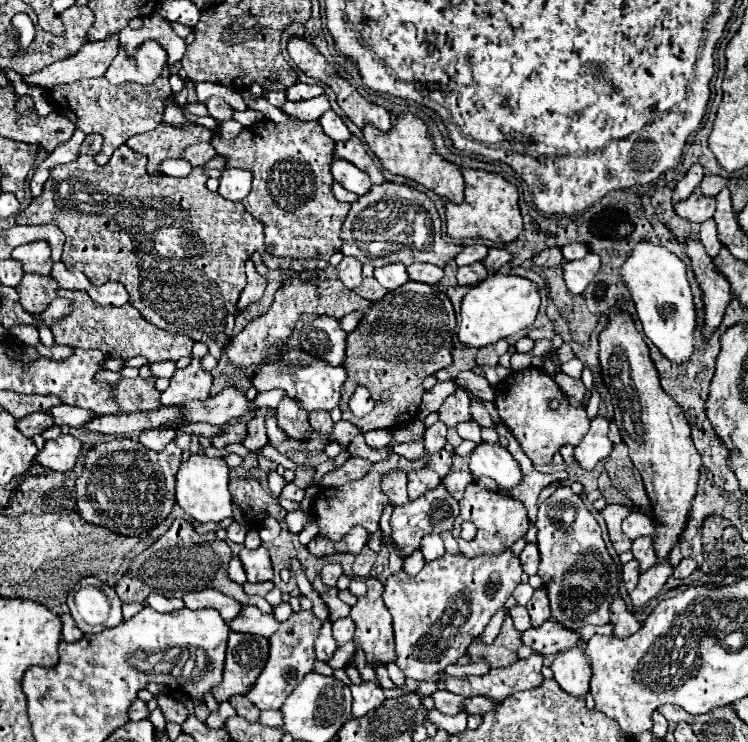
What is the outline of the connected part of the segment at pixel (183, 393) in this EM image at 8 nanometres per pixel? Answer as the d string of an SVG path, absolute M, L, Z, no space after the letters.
M192 357L192 363L176 371L170 379L170 387L162 393L162 405L182 405L190 399L208 399L212 387L212 375L200 367L200 359Z

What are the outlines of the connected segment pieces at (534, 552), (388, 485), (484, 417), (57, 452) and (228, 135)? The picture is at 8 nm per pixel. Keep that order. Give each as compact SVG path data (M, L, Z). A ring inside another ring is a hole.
M526 543L524 551L520 553L520 563L522 563L522 569L524 569L528 575L536 575L536 573L538 573L540 553L538 553L538 549L536 549L536 543Z
M394 469L392 473L384 475L382 491L386 493L386 497L390 499L392 505L404 505L404 503L408 503L408 495L406 495L406 473L402 469Z
M471 401L470 412L481 428L492 428L493 421L481 401Z
M60 435L54 441L46 441L46 447L36 455L36 461L52 471L70 471L82 451L82 441L74 435Z
M232 119L228 121L218 121L218 125L222 131L222 137L227 140L235 139L244 128L239 122Z

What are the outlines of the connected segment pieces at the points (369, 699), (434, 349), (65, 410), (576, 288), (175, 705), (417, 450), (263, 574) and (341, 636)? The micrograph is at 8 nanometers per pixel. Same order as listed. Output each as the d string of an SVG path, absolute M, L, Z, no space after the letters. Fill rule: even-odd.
M362 681L360 685L350 685L352 697L354 697L354 705L352 705L352 717L362 717L366 715L370 709L378 707L384 701L384 689L378 687L372 681Z
M408 281L400 289L388 291L376 301L364 319L348 335L344 369L348 379L342 391L342 419L360 427L362 433L372 429L390 429L416 419L422 403L422 381L424 377L452 365L452 337L456 333L456 311L446 293L436 291L430 285ZM356 387L366 387L376 399L372 413L356 417L348 401ZM390 391L390 401L380 403L380 393Z
M56 405L48 411L56 425L70 425L70 427L82 427L88 421L92 421L92 417L96 417L96 413L92 413L90 409L76 409L74 405Z
M588 253L584 259L578 259L578 261L568 261L564 265L564 279L566 279L566 285L568 285L568 291L570 293L582 293L586 289L586 285L594 279L594 275L598 273L602 261L600 261L600 255L596 253Z
M156 695L156 701L158 701L158 707L162 709L166 721L172 721L172 723L178 723L178 725L182 725L186 721L188 709L180 701L176 701L168 695Z
M424 439L395 445L393 451L406 459L416 460L424 454Z
M242 547L238 557L240 557L242 565L244 565L244 571L246 571L250 583L272 581L274 579L272 565L270 565L270 555L268 555L266 547L258 547L256 551L250 551L250 549Z
M342 617L340 621L332 623L334 639L336 639L338 645L344 645L344 643L352 641L354 639L354 629L356 629L356 623L350 617Z

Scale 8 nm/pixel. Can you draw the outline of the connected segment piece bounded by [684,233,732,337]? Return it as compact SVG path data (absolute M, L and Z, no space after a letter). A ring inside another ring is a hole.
M692 233L686 239L686 255L692 259L692 269L696 273L696 279L704 291L704 307L706 307L706 327L704 327L704 337L710 337L710 333L720 325L724 317L724 309L728 307L732 299L732 291L728 289L728 279L720 277L712 265L712 257L704 251L700 245L700 239L696 233Z

